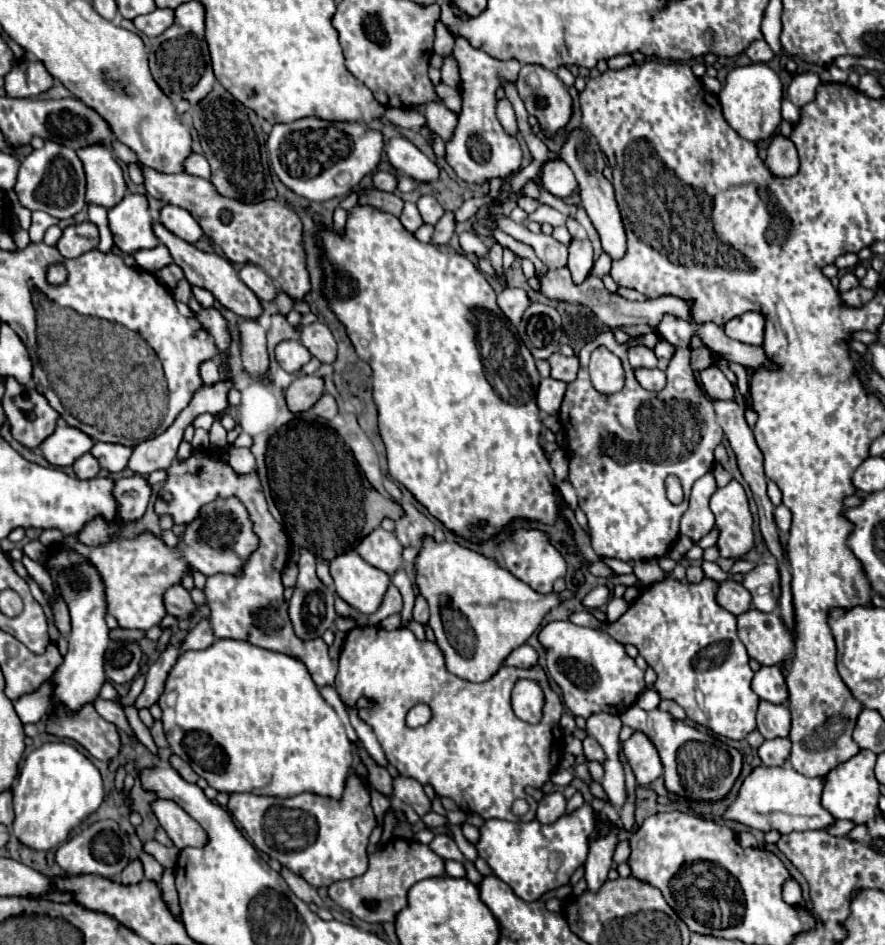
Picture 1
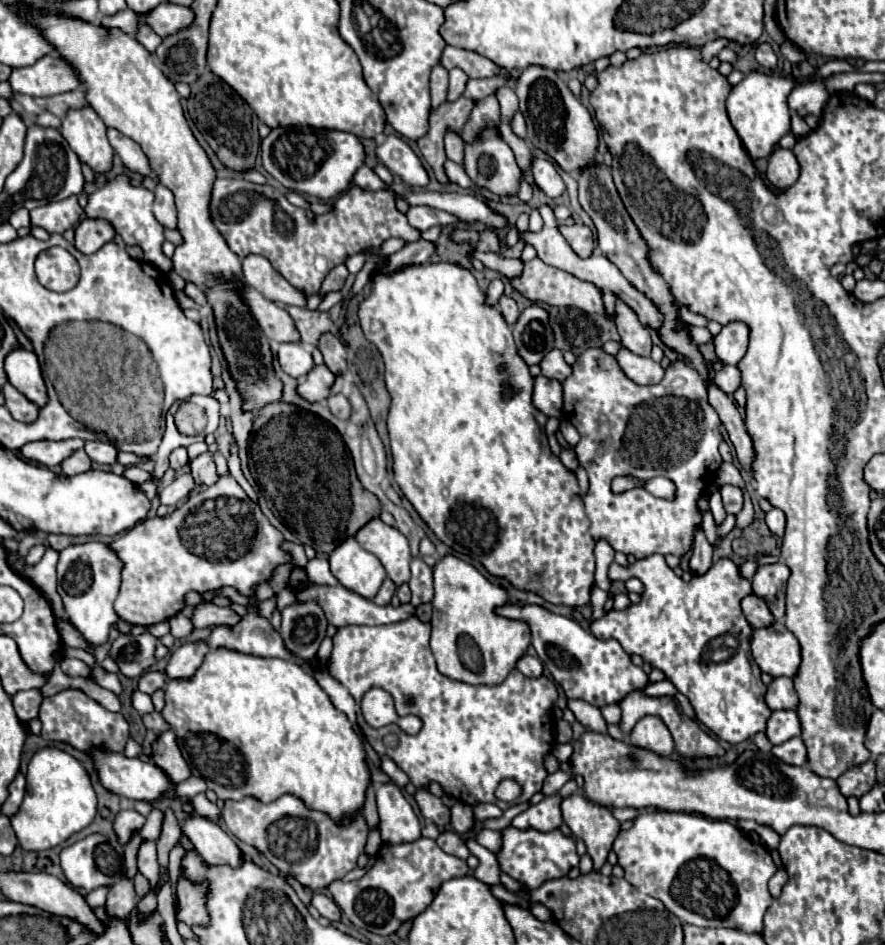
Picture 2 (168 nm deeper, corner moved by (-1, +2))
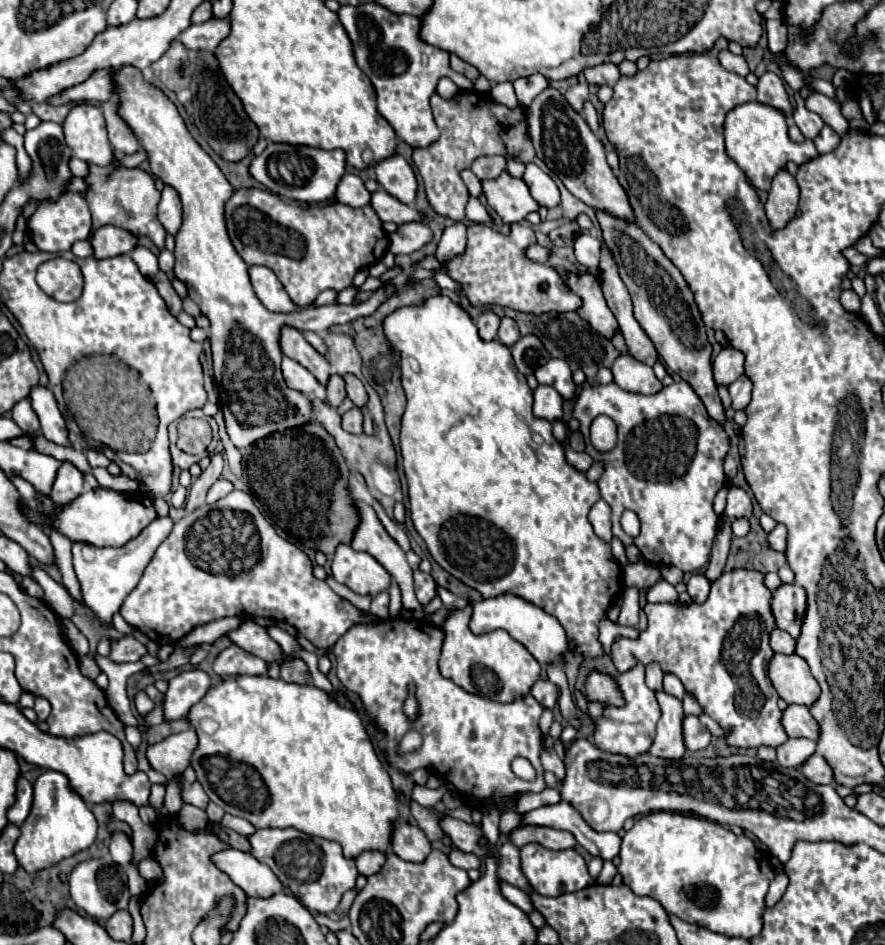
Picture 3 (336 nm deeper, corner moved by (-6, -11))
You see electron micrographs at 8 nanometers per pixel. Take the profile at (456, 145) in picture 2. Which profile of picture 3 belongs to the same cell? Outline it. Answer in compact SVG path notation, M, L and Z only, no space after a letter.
M464 170L462 172L462 180L464 180L464 184L468 186L468 192L470 192L470 196L480 196L482 194L482 184L480 184L480 180L470 172L470 170Z

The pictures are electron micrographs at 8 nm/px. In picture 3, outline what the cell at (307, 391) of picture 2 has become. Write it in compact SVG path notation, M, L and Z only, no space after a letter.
M334 374L330 376L330 382L326 386L326 392L328 392L328 404L338 408L342 404L342 400L346 398L346 388L344 388L344 378L340 374Z

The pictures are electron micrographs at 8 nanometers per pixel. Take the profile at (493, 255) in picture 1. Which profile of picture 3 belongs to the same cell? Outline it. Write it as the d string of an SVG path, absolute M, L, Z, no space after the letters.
M482 312L480 318L476 320L476 326L478 326L478 334L482 340L494 340L498 336L500 318L494 312Z

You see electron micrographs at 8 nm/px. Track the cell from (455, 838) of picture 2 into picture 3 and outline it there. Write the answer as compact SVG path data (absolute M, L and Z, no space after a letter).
M452 848L452 852L450 852L450 862L454 864L454 866L458 866L458 868L464 868L464 870L472 870L472 868L480 868L480 864L482 864L482 860L478 858L478 856L474 856L474 854L466 854L466 852L460 852L460 850L456 850L456 848Z

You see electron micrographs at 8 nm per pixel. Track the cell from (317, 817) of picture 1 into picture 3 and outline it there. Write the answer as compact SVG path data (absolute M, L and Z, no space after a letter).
M292 828L256 830L256 834L248 840L252 844L252 854L260 862L264 862L310 912L334 912L338 906L338 898L342 898L342 894L356 884L356 860L344 858L342 848L336 842L324 838L308 838Z

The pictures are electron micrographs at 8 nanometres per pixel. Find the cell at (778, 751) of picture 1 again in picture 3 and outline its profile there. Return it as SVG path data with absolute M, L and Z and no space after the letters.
M814 754L810 756L802 766L800 772L812 780L814 784L834 784L834 770L830 768L830 764L826 764L826 760L822 760L822 756Z

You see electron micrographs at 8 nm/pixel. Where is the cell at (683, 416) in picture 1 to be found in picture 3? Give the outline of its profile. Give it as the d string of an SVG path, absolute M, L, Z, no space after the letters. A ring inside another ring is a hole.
M614 382L606 386L598 386L598 388L584 388L576 398L574 416L580 420L580 432L584 434L584 440L586 440L586 452L594 460L602 460L606 464L604 474L598 480L598 486L600 486L602 498L612 508L614 536L618 536L624 546L628 544L640 546L642 558L650 564L658 564L658 566L670 564L670 566L680 568L682 572L694 572L702 568L708 562L712 542L720 524L720 516L714 512L712 500L716 492L722 486L726 486L722 462L724 462L724 456L728 454L730 440L724 428L708 416L702 400L696 396L690 384L674 382L652 396L626 392L618 388ZM600 414L606 414L618 426L618 442L610 452L598 452L590 444L590 424ZM626 508L634 510L642 522L642 530L638 538L630 538L620 526L620 514Z

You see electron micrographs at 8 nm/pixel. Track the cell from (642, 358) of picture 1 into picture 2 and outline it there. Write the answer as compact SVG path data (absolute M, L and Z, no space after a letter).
M617 301L615 311L617 311L615 323L617 323L619 335L621 335L621 345L625 349L629 349L631 353L635 353L635 355L649 357L651 355L649 327L641 325L639 319L637 319L637 315L623 301Z

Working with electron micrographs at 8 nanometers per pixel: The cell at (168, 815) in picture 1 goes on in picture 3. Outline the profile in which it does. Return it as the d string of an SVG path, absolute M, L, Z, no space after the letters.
M230 848L218 852L214 856L214 862L250 898L270 898L278 892L284 892L284 886L278 876L274 876L274 872L266 864L256 860L252 854Z

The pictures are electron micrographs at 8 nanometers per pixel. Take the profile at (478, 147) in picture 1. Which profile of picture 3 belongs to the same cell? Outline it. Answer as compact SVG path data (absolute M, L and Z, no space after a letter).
M502 172L496 180L482 182L488 204L506 224L522 222L530 212L538 212L538 202L530 196L526 184L520 178L512 178Z

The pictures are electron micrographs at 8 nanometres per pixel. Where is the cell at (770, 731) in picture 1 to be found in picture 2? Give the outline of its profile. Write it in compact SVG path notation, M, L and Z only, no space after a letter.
M773 711L771 717L767 719L767 729L765 729L769 741L773 745L781 745L783 741L797 737L801 733L801 725L799 725L799 717L795 711Z

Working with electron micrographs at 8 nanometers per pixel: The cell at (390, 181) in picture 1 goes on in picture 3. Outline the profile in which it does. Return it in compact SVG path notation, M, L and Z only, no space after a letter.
M344 174L338 182L334 200L346 206L366 206L370 202L370 192L364 188L364 182L356 174Z

